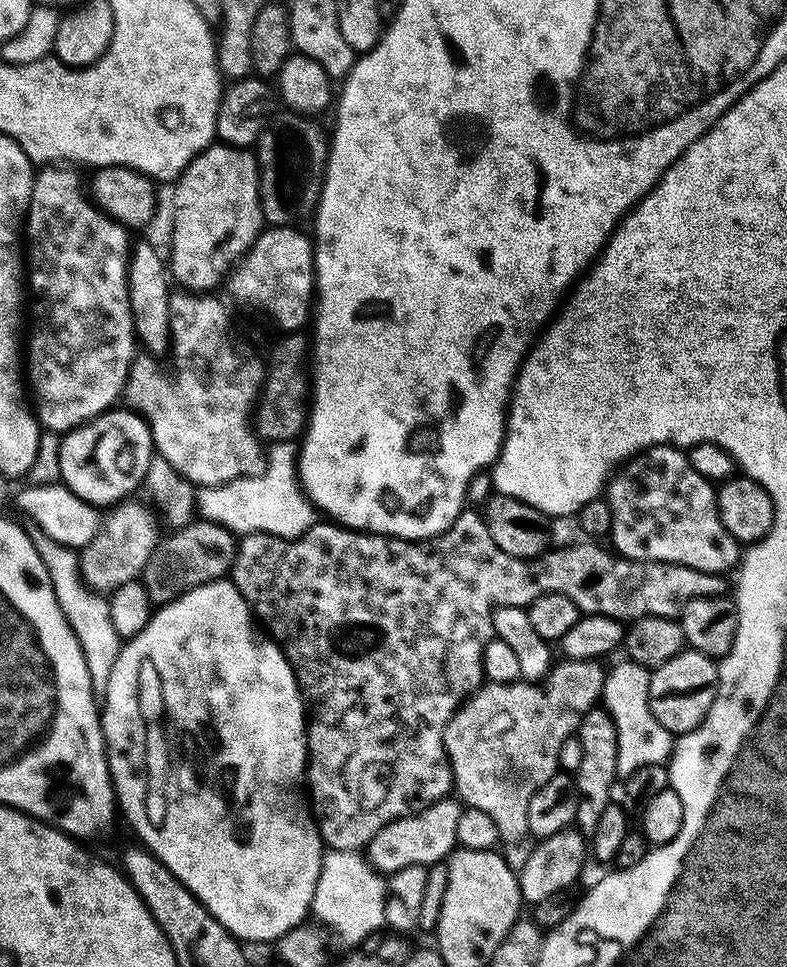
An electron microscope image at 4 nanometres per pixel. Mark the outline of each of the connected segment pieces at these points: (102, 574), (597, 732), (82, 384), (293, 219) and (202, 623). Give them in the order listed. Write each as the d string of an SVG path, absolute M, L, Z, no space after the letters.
M129 498L115 505L101 519L98 534L79 551L77 564L80 576L92 591L110 594L118 586L126 586L126 582L141 575L150 556L154 554L156 545L162 539L161 521L157 513L148 504L147 506L139 504L136 498Z
M597 706L582 718L578 729L578 738L582 742L582 762L578 762L574 773L576 782L576 818L575 827L585 834L591 834L598 824L602 812L613 799L612 783L618 780L618 734L610 714Z
M72 166L41 167L35 173L32 181L32 193L26 213L26 284L30 289L30 312L32 308L32 325L29 328L27 325L26 328L26 376L30 381L30 396L34 401L34 415L41 429L57 434L71 432L73 428L87 424L95 416L101 416L102 413L109 411L115 405L112 403L123 397L124 384L128 380L128 371L138 355L136 327L132 321L130 298L128 297L129 229L119 224L118 221L112 220L101 208L97 208L92 203L89 193L86 191L85 181L83 184L76 172L79 171Z
M283 114L284 116L277 115L275 119L268 124L267 128L261 133L258 139L258 143L254 148L254 155L257 164L260 165L260 209L264 212L265 221L269 225L278 228L291 228L293 226L303 225L303 220L313 215L316 211L316 204L320 201L320 188L324 184L324 166L328 163L328 149L330 147L329 137L326 132L316 125L317 121L315 119L309 118L307 116L301 116L299 114Z
M223 578L198 585L181 594L176 600L159 605L153 611L148 625L133 640L123 641L118 658L114 662L114 671L110 674L110 682L106 685L106 694L102 697L100 725L104 731L110 778L123 819L125 816L129 826L140 835L139 843L152 855L157 856L198 897L203 908L228 933L241 942L247 940L275 942L280 936L309 919L314 886L318 886L318 874L324 861L326 845L320 839L316 818L312 815L310 800L306 795L308 770L306 705L304 697L300 695L300 687L290 662L284 657L275 640L258 627L252 609L248 607L238 589L232 585L231 579Z

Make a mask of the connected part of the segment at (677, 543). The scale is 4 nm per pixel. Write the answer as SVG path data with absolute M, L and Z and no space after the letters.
M656 444L633 456L627 464L620 465L608 481L606 499L612 515L611 547L623 559L670 562L721 574L731 573L731 568L733 571L742 559L740 541L733 538L726 526L722 526L713 481L702 478L702 474L690 466L687 451L673 448L670 444Z

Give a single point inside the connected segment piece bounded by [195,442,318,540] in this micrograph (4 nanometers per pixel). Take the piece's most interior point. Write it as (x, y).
(273, 502)

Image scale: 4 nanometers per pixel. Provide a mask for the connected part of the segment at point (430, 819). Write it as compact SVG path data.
M445 798L426 806L420 812L413 812L410 816L390 822L390 826L378 830L378 834L374 834L374 838L366 845L368 861L381 874L397 872L402 870L402 866L431 866L447 861L452 849L457 847L458 818L461 811L459 799Z

